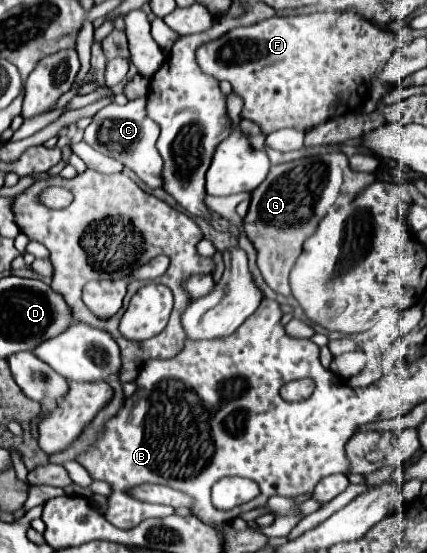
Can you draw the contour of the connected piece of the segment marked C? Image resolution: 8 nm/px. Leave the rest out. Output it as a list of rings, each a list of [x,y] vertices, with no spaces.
[[[146,96],[130,100],[128,104],[120,106],[116,102],[104,106],[92,116],[90,126],[84,130],[84,142],[94,144],[96,150],[102,154],[108,154],[116,160],[120,160],[124,166],[134,170],[142,182],[146,182],[152,188],[162,186],[160,170],[162,170],[162,158],[156,150],[156,140],[160,134],[160,126],[146,116]]]

